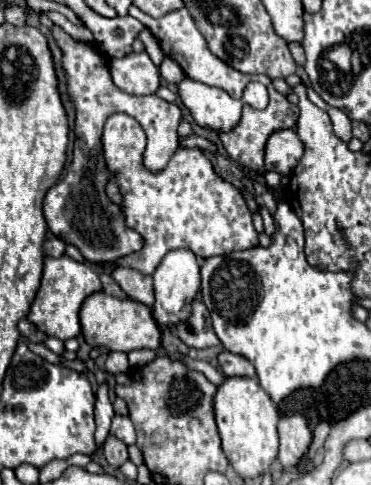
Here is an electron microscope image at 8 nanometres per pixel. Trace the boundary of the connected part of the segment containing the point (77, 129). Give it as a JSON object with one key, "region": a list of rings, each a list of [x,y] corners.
{"region":[[[52,27],[52,37],[56,39],[58,47],[62,49],[62,69],[66,73],[66,91],[68,97],[76,109],[76,121],[74,121],[74,153],[72,153],[72,163],[68,167],[68,173],[64,179],[60,179],[54,187],[48,189],[44,197],[44,219],[52,233],[62,239],[68,245],[78,247],[82,257],[86,261],[94,263],[112,263],[120,257],[126,257],[134,251],[140,251],[140,245],[144,245],[140,233],[134,229],[128,229],[122,209],[112,203],[106,195],[106,185],[112,179],[112,173],[106,167],[104,161],[104,149],[102,149],[102,127],[106,119],[114,113],[126,113],[134,117],[146,137],[146,149],[142,155],[142,163],[148,171],[158,173],[162,171],[174,151],[178,149],[178,123],[180,123],[180,109],[158,95],[146,95],[146,97],[136,97],[120,91],[112,77],[110,77],[110,67],[108,67],[108,57],[94,47],[92,43],[76,41],[72,39],[64,29]]]}

